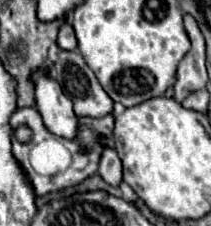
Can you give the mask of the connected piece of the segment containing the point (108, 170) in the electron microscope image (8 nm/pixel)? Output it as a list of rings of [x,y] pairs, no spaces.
[[[103,148],[97,172],[107,184],[111,184],[111,186],[119,186],[121,184],[121,180],[123,180],[121,162],[119,162],[119,156],[115,154],[113,148]]]

